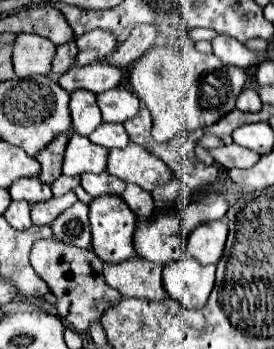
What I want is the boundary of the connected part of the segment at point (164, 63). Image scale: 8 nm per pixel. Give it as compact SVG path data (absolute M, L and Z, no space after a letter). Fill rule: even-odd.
M152 46L134 62L130 84L152 114L152 136L164 144L176 134L208 128L234 110L236 98L246 84L246 72L226 66L214 54L202 54L194 46Z

